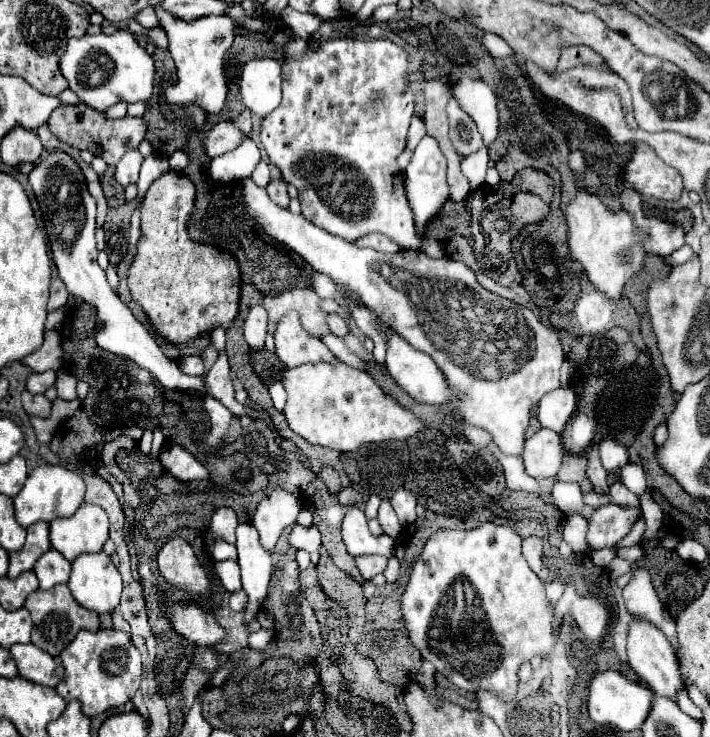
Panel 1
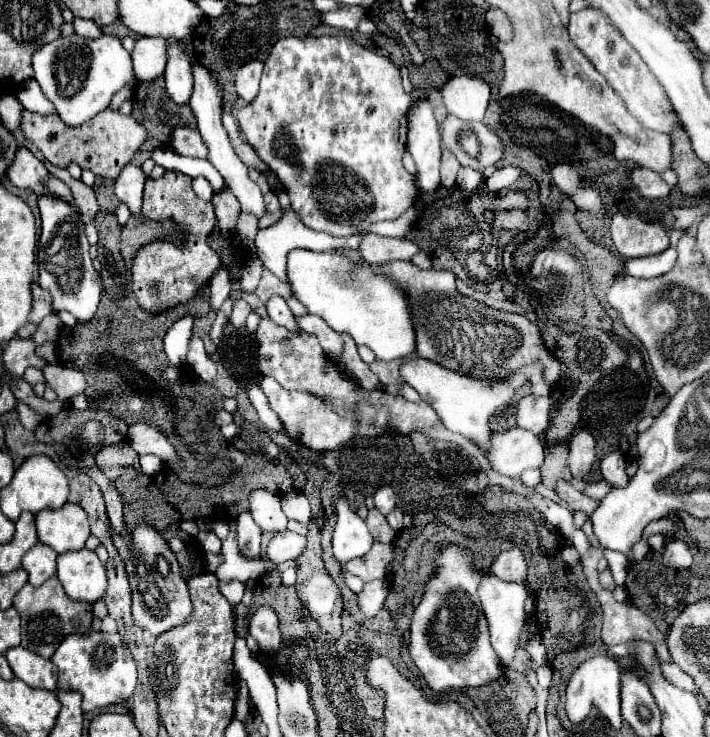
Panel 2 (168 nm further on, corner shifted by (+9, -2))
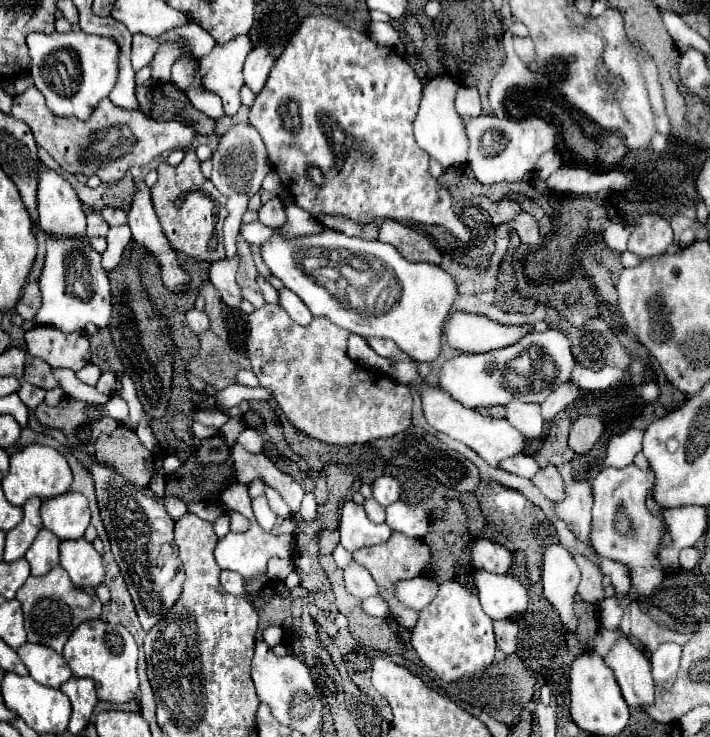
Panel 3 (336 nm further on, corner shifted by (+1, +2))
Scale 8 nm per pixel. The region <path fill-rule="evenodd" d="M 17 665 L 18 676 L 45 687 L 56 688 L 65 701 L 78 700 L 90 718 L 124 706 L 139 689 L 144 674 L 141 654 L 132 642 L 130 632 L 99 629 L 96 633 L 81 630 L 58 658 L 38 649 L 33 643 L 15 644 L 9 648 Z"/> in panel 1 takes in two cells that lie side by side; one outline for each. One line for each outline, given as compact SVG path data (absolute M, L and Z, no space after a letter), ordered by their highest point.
M99 629L96 633L81 630L73 642L58 655L64 668L64 677L56 691L65 701L78 700L90 718L101 716L108 710L124 706L139 689L144 674L141 654L132 642L130 632L117 629Z
M33 643L15 644L9 651L17 665L18 676L52 688L62 681L64 668L61 661Z

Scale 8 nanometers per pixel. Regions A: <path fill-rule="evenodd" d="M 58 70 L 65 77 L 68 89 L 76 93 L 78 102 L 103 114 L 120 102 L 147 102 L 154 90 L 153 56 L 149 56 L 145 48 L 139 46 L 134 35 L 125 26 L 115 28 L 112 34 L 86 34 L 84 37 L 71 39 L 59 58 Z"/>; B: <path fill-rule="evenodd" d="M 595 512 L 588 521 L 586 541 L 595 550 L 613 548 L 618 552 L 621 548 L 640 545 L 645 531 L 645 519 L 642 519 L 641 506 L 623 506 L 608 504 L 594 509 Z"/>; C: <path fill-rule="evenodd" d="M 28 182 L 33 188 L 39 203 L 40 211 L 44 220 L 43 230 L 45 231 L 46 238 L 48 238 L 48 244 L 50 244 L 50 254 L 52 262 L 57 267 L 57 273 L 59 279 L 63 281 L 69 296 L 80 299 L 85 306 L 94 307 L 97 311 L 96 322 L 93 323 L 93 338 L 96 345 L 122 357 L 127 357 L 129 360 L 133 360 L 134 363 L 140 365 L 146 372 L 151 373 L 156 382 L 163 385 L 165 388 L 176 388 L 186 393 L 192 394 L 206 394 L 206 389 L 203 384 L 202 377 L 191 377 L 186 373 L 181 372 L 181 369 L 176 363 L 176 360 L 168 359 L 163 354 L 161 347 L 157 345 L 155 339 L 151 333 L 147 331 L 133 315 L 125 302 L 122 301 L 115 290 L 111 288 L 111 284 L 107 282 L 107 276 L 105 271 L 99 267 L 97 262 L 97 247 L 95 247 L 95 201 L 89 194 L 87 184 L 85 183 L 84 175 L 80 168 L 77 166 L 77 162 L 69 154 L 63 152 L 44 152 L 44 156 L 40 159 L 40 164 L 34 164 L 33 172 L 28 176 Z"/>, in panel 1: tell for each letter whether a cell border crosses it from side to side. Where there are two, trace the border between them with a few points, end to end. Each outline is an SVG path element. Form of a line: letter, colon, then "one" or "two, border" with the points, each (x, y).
A: one
B: two, border (641, 515), (629, 532), (612, 547)
C: one

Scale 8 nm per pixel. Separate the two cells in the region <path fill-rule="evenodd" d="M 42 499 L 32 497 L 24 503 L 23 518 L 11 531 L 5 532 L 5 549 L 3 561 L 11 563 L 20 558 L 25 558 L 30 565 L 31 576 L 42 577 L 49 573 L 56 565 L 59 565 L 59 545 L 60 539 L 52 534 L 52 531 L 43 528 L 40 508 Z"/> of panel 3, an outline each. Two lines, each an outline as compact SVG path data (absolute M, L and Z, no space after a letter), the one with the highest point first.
M32 497L24 503L22 520L14 529L5 532L3 561L11 563L16 559L25 558L26 551L36 539L36 534L43 528L41 506L42 499L37 497Z
M42 528L36 534L36 539L26 551L25 559L28 561L31 576L42 577L49 573L56 565L59 565L60 539L52 534L52 531Z

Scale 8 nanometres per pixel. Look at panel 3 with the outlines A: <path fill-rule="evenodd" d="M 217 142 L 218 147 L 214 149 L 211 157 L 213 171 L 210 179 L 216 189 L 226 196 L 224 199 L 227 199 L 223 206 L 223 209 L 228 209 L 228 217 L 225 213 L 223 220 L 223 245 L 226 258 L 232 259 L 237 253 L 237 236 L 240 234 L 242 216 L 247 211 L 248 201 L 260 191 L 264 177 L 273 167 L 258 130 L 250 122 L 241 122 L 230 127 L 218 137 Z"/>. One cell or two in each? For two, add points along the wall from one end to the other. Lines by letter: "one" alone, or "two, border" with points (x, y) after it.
A: one

